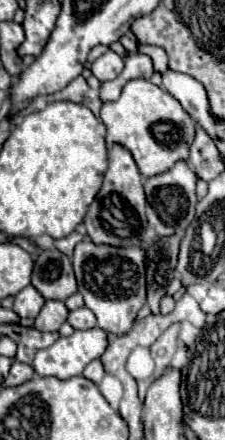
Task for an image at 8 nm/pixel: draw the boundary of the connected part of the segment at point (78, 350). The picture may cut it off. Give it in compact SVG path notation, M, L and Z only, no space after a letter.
M93 327L93 329L85 329L85 331L75 331L73 335L69 337L59 337L51 347L47 349L41 349L37 355L35 355L35 361L33 361L33 369L37 375L53 375L53 377L59 377L59 379L69 379L69 377L75 377L75 375L81 375L83 369L93 361L93 359L99 359L107 349L107 335L103 329L99 327Z

